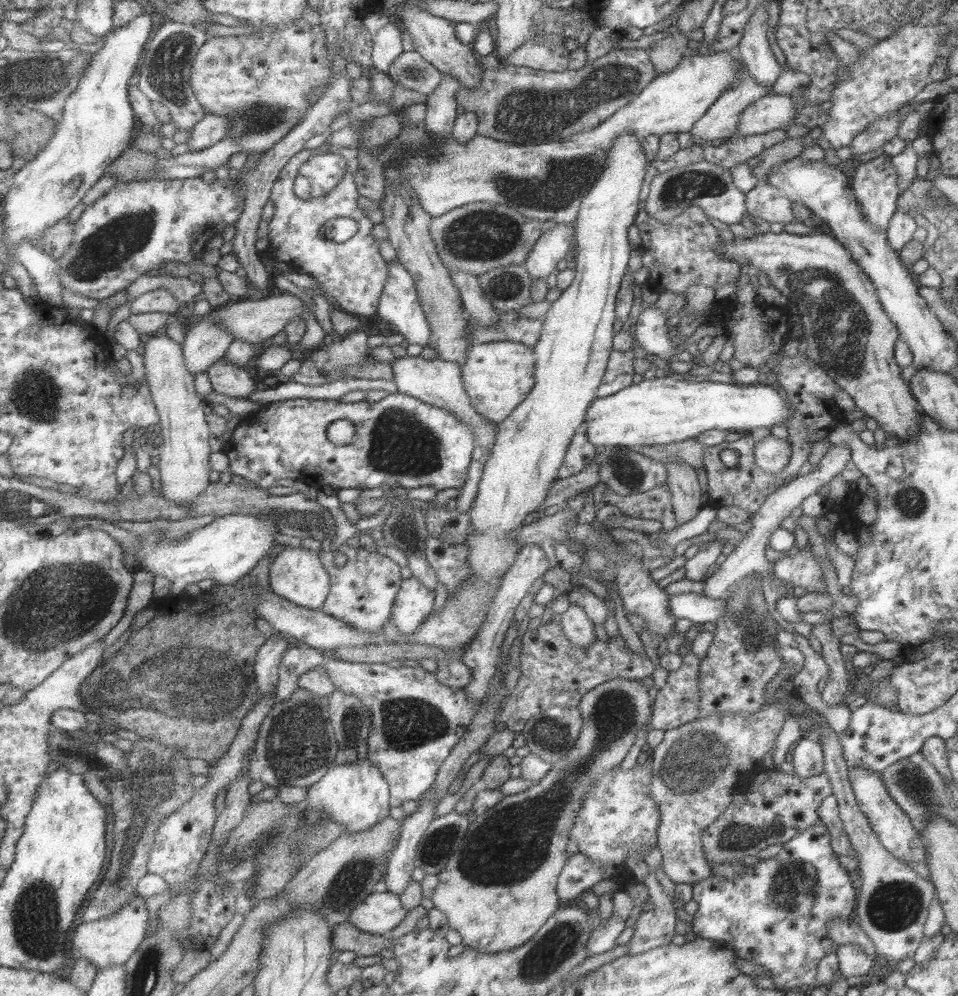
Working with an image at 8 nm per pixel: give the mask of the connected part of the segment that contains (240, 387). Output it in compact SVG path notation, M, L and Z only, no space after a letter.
M228 356L218 360L210 368L209 373L215 390L222 394L236 396L236 398L248 398L258 390L254 376L242 366L230 362Z

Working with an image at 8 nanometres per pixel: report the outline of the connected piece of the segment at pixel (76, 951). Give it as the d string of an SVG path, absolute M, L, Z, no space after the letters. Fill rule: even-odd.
M138 896L129 906L116 912L104 920L81 923L76 932L76 938L72 940L71 948L76 961L83 959L94 964L99 970L110 969L117 965L126 965L133 959L136 951L145 942L150 930L150 906L146 904L146 897Z

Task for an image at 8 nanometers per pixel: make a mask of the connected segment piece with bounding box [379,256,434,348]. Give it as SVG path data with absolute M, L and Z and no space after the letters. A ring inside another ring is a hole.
M397 256L395 262L389 262L391 278L386 286L386 291L382 295L379 316L395 326L399 333L403 334L406 340L412 345L421 345L426 348L431 345L432 322L428 318L427 310L421 298L421 293L417 286L412 272L400 261Z

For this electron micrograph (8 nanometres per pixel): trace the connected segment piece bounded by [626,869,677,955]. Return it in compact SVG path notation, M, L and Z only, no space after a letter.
M649 870L642 881L649 890L654 907L640 913L633 926L634 934L629 940L626 955L641 954L658 946L670 944L676 932L676 911L672 898L656 878L655 870Z

